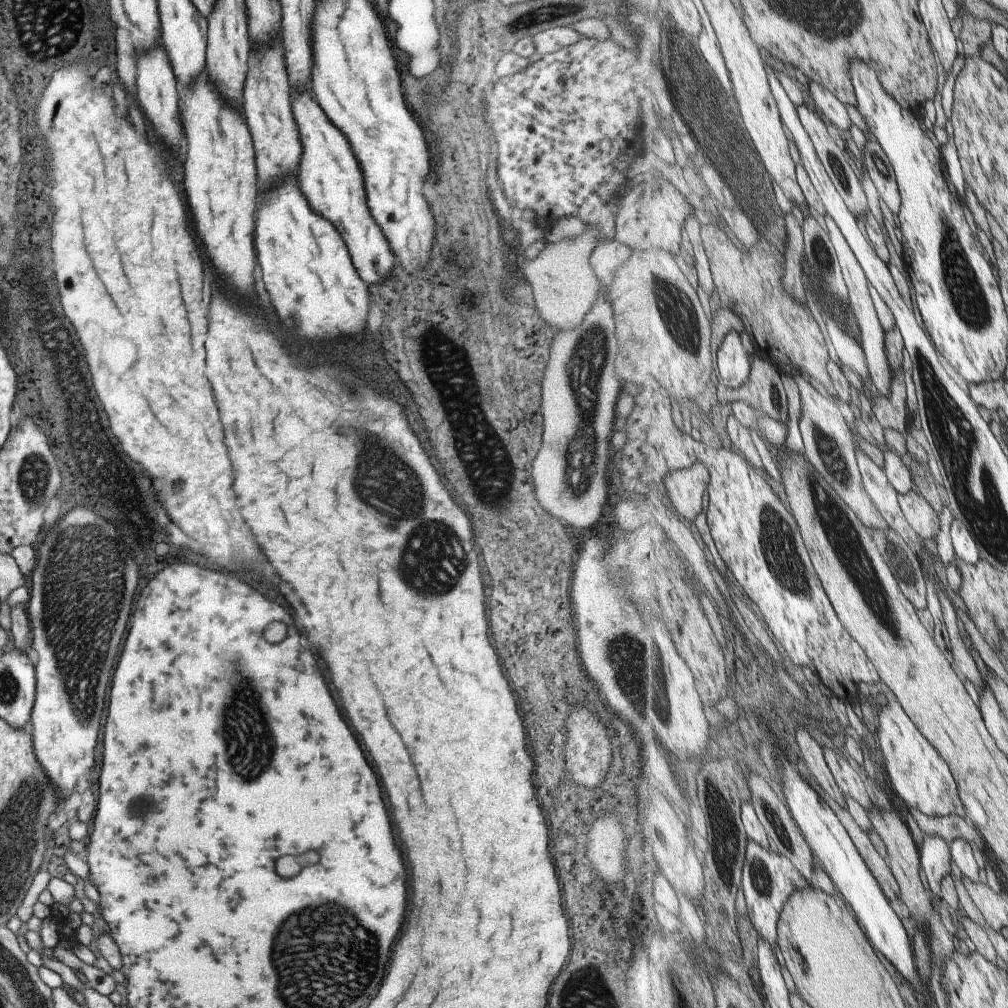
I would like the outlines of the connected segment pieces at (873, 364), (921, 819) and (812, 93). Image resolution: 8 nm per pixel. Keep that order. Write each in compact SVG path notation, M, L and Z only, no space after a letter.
M829 213L825 216L825 222L830 232L830 237L832 238L834 247L836 248L836 253L840 258L840 265L842 266L844 279L849 289L849 304L854 310L860 326L860 337L862 338L861 344L866 352L868 367L870 368L870 376L873 377L875 388L879 388L879 390L881 390L881 394L889 396L889 392L891 392L892 380L891 370L889 370L890 362L888 361L888 356L886 355L885 330L883 330L883 326L881 326L881 320L879 320L879 316L877 316L877 310L875 310L875 304L873 304L873 298L871 298L869 280L867 280L867 276L865 276L863 268L861 268L861 263L855 256L851 246L849 246L845 235L841 232L841 229L835 222L835 219L829 216Z
M910 809L909 812L917 821L923 833L934 833L945 839L949 844L957 839L967 839L979 851L982 834L966 818L957 815L929 817L921 814L917 809Z
M807 80L807 88L805 90L810 102L821 110L832 124L834 124L840 132L845 132L851 128L851 118L849 112L845 108L845 103L839 100L831 90L827 90L813 80Z

